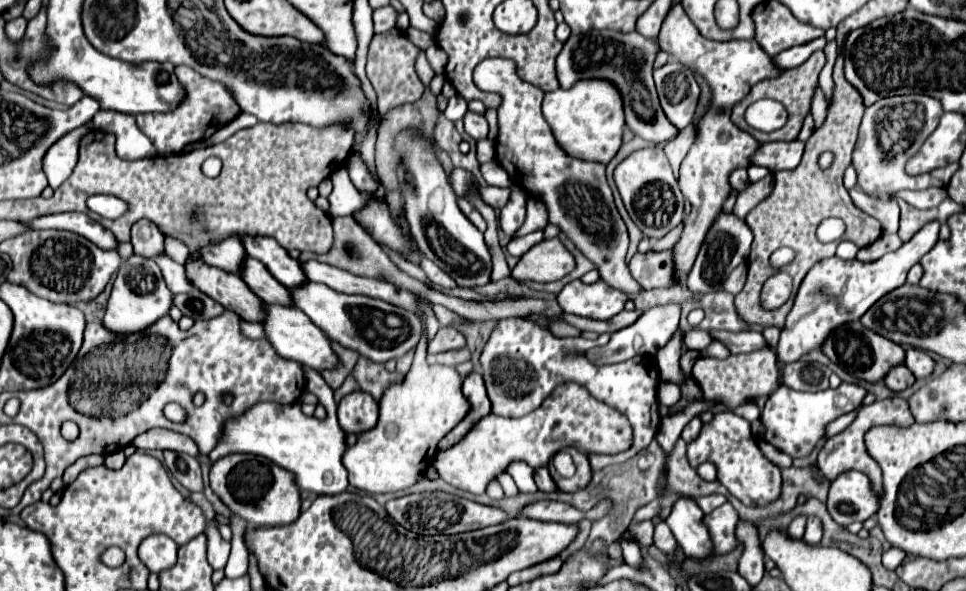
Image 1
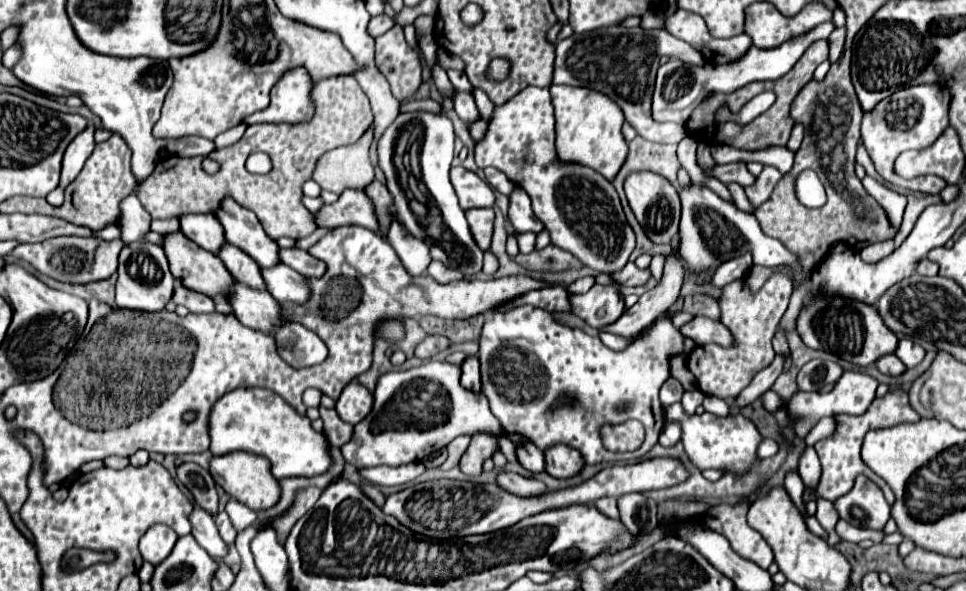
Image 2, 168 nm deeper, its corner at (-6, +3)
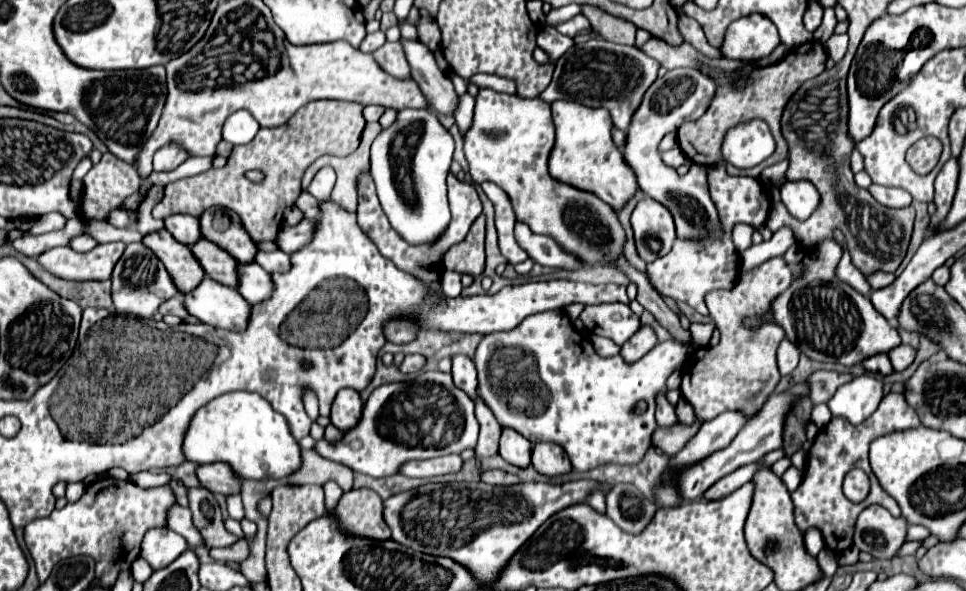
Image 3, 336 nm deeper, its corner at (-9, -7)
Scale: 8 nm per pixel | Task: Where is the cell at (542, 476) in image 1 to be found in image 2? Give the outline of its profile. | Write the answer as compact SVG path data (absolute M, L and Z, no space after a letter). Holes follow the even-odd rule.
M534 444L518 446L518 460L520 460L520 464L522 464L526 470L530 470L532 474L544 472L544 454L542 454Z

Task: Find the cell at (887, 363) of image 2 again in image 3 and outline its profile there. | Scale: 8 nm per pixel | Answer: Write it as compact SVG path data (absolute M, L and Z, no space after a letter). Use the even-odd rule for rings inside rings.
M887 354L869 356L869 358L865 358L861 364L863 364L865 370L869 370L869 372L873 372L873 374L891 374L891 372L893 372Z

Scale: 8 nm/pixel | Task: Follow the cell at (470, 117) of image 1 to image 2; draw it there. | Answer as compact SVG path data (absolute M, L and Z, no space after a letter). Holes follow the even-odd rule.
M456 92L454 110L466 124L474 124L476 120L480 120L480 112L476 108L476 102L474 102L472 94L468 94L468 92Z

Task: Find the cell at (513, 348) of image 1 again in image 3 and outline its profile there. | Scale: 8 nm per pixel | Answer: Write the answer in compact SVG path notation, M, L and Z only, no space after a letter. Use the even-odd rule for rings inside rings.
M553 310L525 318L515 330L491 332L489 336L483 336L473 356L473 362L479 374L479 394L493 410L497 422L505 428L517 430L533 444L559 444L569 456L571 466L583 472L609 462L637 464L643 458L647 448L651 448L651 434L657 428L655 396L659 392L667 392L665 382L669 374L683 366L691 352L691 346L677 340L667 340L659 342L635 364L625 364L621 356L601 358L593 350L591 340L573 328L565 310ZM639 400L647 402L647 410L641 414L635 412Z

